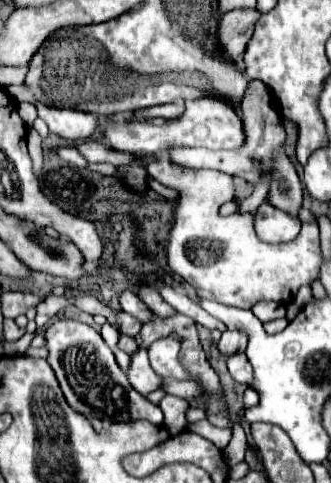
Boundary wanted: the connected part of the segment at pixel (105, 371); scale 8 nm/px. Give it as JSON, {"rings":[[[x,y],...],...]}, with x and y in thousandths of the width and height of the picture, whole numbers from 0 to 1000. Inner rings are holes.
{"rings":[[[169,665],[139,681],[145,752],[157,756],[193,822],[218,847],[260,863],[290,863],[326,876],[441,867],[465,880],[489,880],[489,851],[423,818],[356,760],[344,731],[308,706],[302,689],[236,665]]]}

